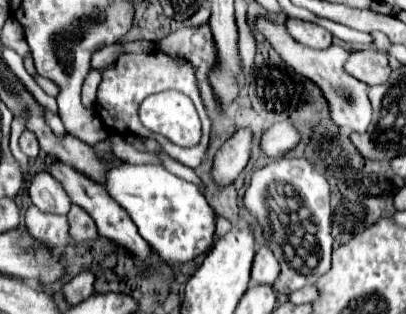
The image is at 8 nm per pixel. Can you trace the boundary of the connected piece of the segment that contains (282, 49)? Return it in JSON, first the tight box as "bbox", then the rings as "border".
{"bbox":[257,19,371,133],"border":[[[259,19],[257,27],[271,41],[275,51],[281,55],[281,59],[287,65],[291,65],[297,73],[301,73],[303,77],[311,79],[313,83],[317,83],[321,87],[323,95],[329,101],[333,121],[335,121],[337,127],[347,129],[347,131],[359,131],[359,133],[363,133],[369,127],[369,123],[371,123],[371,103],[367,99],[367,89],[369,87],[363,81],[357,81],[353,75],[345,73],[345,61],[349,59],[349,51],[345,51],[343,47],[337,47],[337,45],[331,45],[329,49],[303,47],[303,45],[293,41],[293,37],[287,33],[285,27],[269,23],[265,19]]]}

